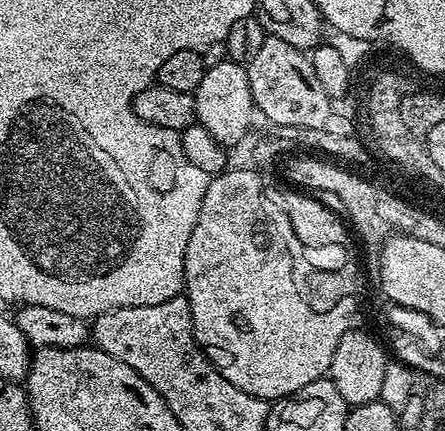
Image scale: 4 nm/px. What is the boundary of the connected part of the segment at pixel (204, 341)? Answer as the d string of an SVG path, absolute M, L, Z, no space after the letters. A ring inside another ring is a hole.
M239 167L222 171L220 175L208 178L205 189L205 201L201 201L201 213L197 213L197 225L193 225L193 237L189 237L189 245L185 249L185 269L183 270L183 286L189 301L189 309L193 317L193 329L195 330L195 340L202 347L203 352L210 359L211 364L221 372L227 380L237 389L245 389L258 399L274 401L284 399L287 395L297 393L297 389L305 389L313 381L324 378L331 370L333 353L337 353L337 344L341 342L341 337L352 326L351 319L356 314L356 310L351 308L351 303L340 303L338 307L327 315L311 314L303 303L296 299L295 291L292 291L291 276L288 275L287 258L292 256L289 247L279 240L277 232L271 228L271 223L267 220L269 204L264 199L265 181L255 171L246 171Z

